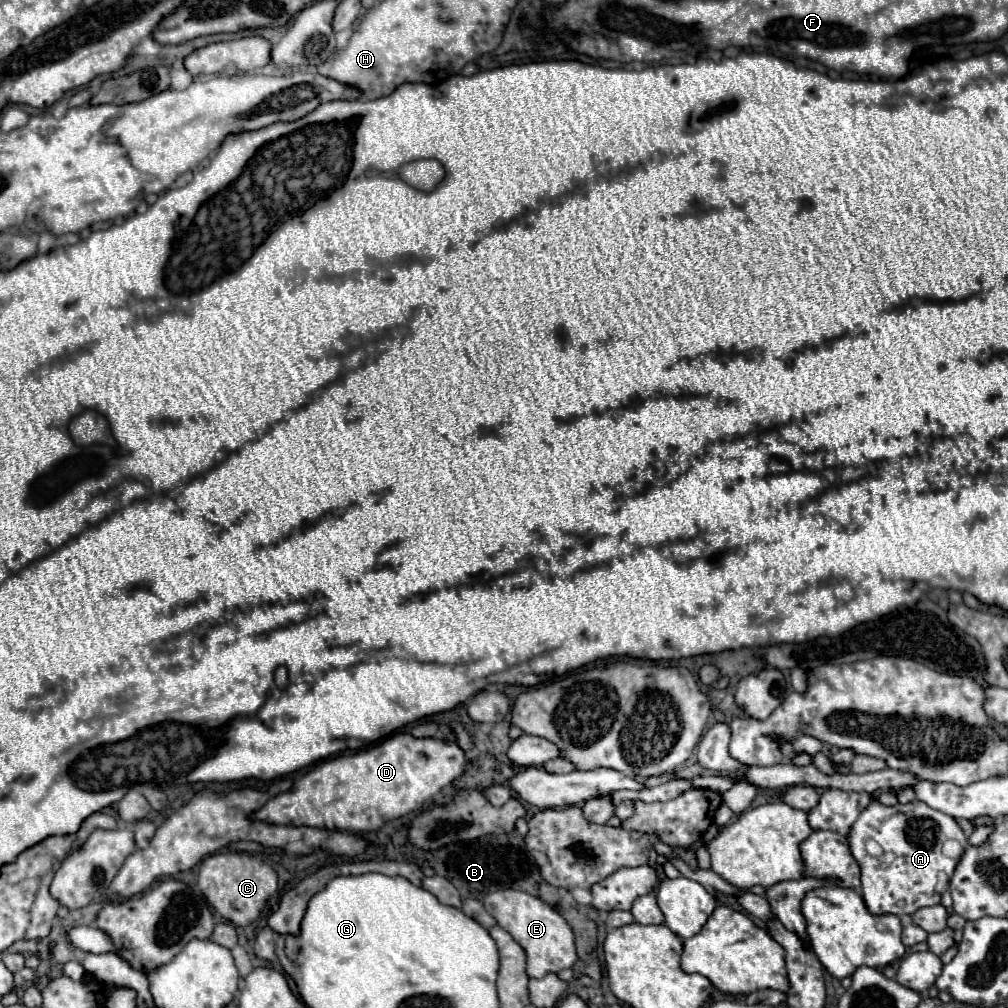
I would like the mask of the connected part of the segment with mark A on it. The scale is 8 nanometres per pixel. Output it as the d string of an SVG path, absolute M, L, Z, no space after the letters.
M872 801L848 835L850 851L862 869L862 897L868 911L874 915L912 915L922 907L938 905L940 895L948 889L954 867L960 860L942 855L942 843L946 839L966 843L966 837L954 817L934 811L926 807L926 803L918 801L896 807Z

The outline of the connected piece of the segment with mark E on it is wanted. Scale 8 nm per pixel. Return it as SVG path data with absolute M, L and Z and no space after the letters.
M502 889L488 893L484 897L486 911L492 913L492 917L498 921L498 925L512 935L512 939L526 951L526 973L528 977L544 977L546 973L558 973L562 969L570 969L576 961L576 945L574 945L574 933L570 925L564 921L564 917L552 909L542 899L516 891L516 889Z

